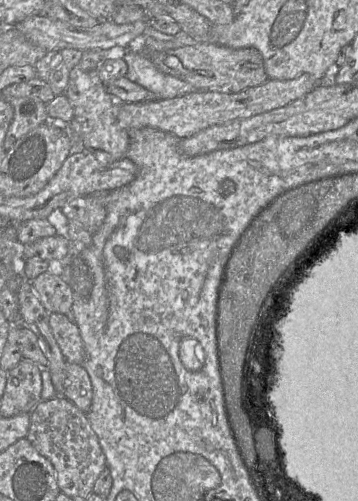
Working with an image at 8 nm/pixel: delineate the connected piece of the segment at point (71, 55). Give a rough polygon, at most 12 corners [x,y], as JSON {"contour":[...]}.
{"contour":[[49,51],[34,65],[55,96],[65,93],[82,51]]}

